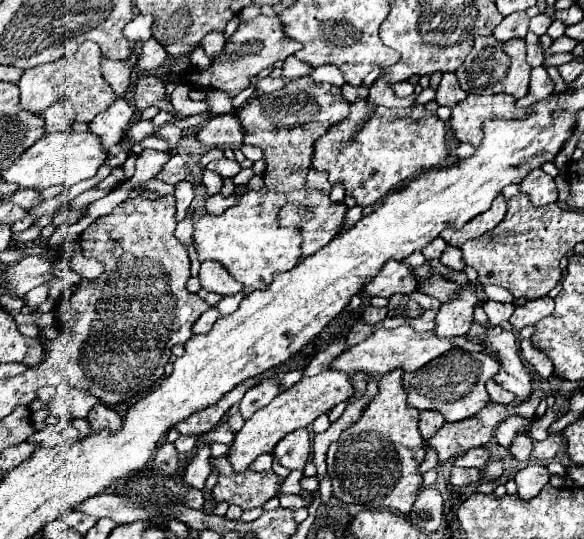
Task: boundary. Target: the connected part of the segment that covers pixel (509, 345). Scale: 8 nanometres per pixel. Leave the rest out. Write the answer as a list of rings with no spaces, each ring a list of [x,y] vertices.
[[[474,323],[468,331],[468,337],[472,343],[486,343],[488,349],[496,353],[496,359],[502,363],[502,369],[496,373],[494,381],[502,389],[512,391],[518,397],[518,401],[528,399],[536,383],[522,361],[522,353],[520,353],[520,347],[516,345],[514,333],[504,331],[502,327],[486,329]]]

